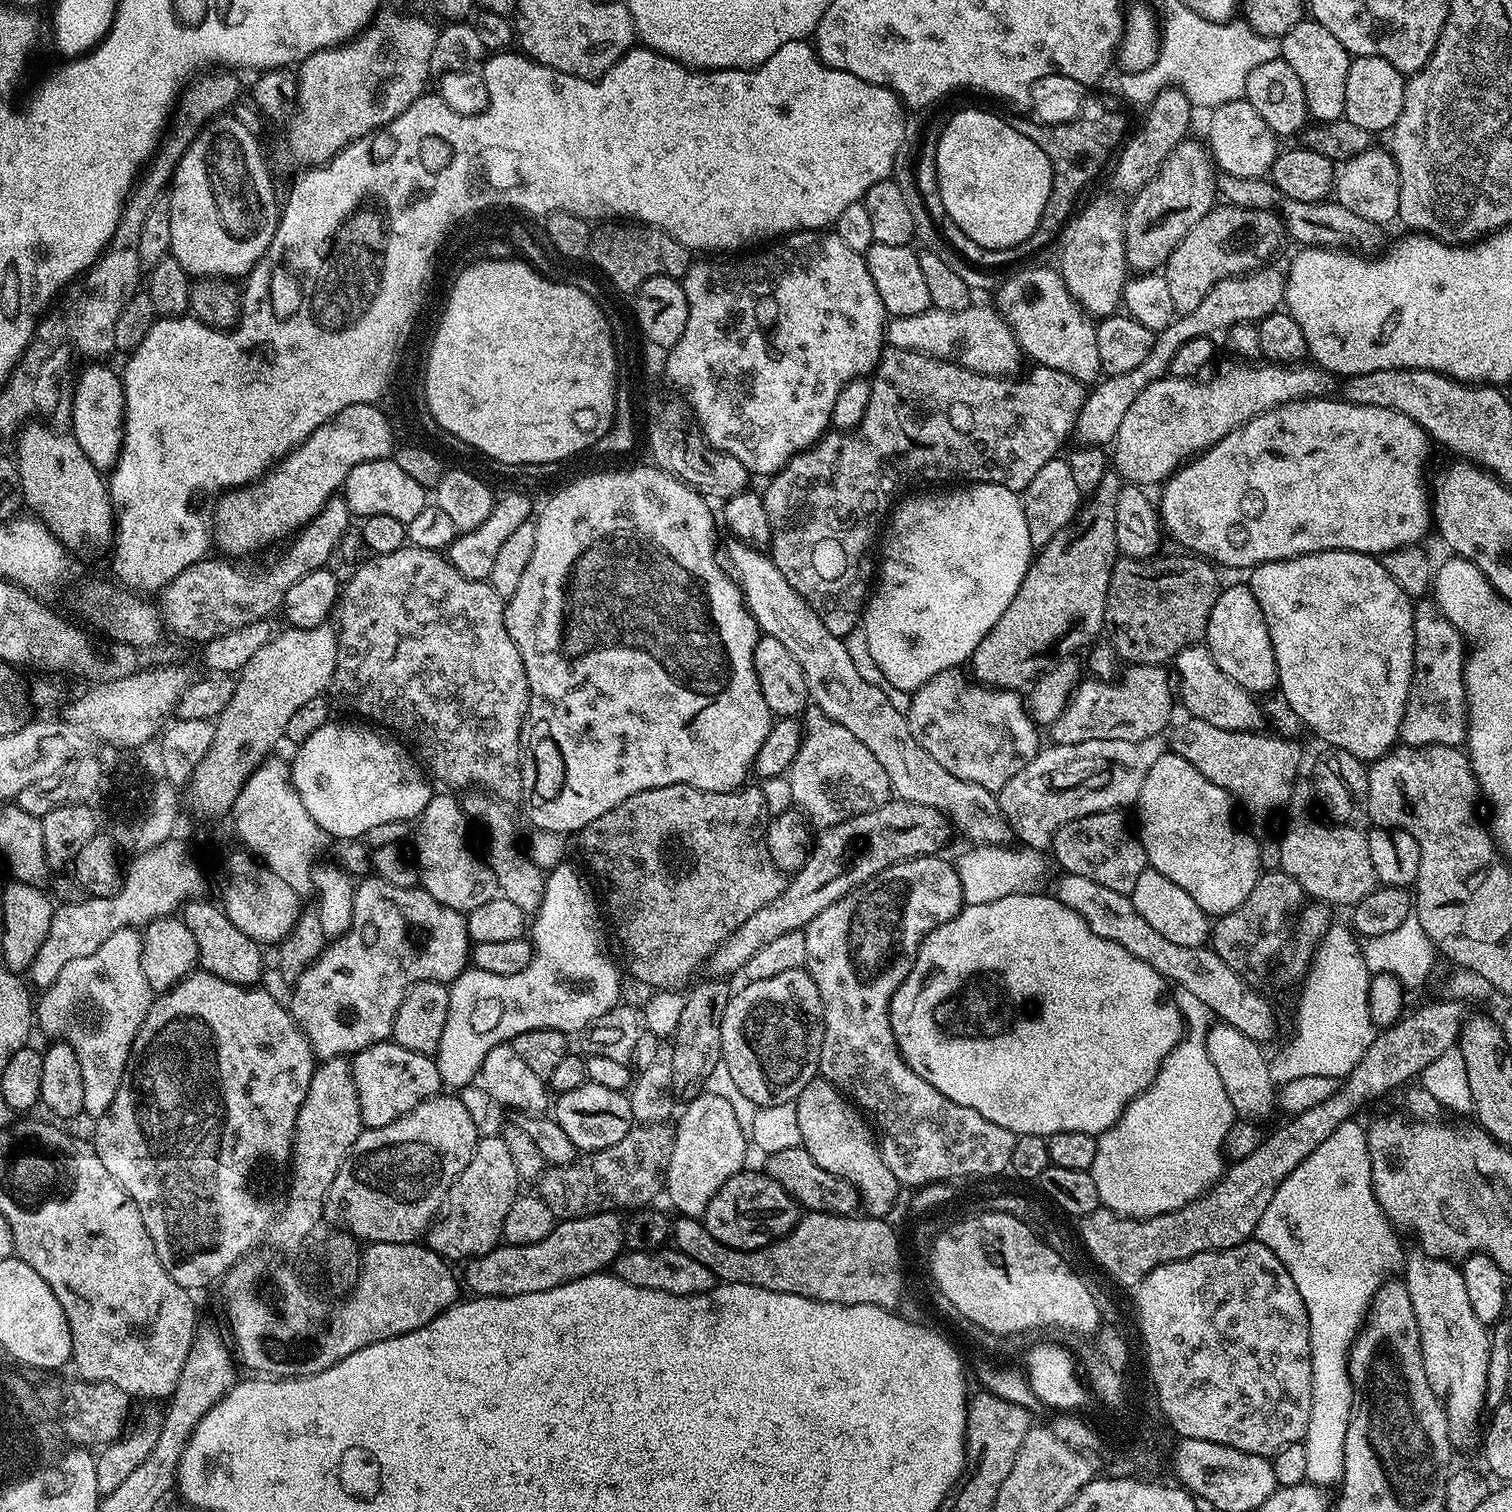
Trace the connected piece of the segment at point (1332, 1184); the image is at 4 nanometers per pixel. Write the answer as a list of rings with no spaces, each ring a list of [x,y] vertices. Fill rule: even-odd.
[[[1349,1122],[1338,1126],[1338,1130],[1334,1130],[1334,1134],[1330,1134],[1330,1138],[1323,1140],[1278,1186],[1278,1190],[1274,1194],[1270,1206],[1266,1206],[1266,1214],[1262,1214],[1262,1218],[1258,1222],[1255,1235],[1258,1237],[1259,1243],[1265,1244],[1276,1255],[1278,1262],[1282,1262],[1282,1266],[1286,1266],[1290,1278],[1294,1278],[1294,1286],[1298,1286],[1298,1294],[1302,1294],[1302,1302],[1306,1306],[1306,1314],[1310,1322],[1312,1405],[1310,1406],[1310,1422],[1308,1423],[1308,1429],[1302,1441],[1306,1450],[1306,1481],[1317,1486],[1329,1486],[1328,1484],[1336,1486],[1344,1478],[1346,1430],[1348,1429],[1348,1419],[1352,1417],[1352,1407],[1348,1405],[1348,1386],[1352,1383],[1352,1379],[1348,1373],[1348,1352],[1352,1349],[1352,1342],[1357,1339],[1358,1333],[1365,1323],[1366,1313],[1369,1311],[1372,1297],[1376,1295],[1377,1290],[1389,1279],[1384,1275],[1384,1272],[1387,1272],[1390,1277],[1393,1275],[1393,1272],[1388,1269],[1388,1260],[1396,1260],[1396,1256],[1404,1260],[1406,1256],[1405,1249],[1400,1245],[1399,1238],[1401,1239],[1401,1237],[1398,1235],[1397,1229],[1394,1227],[1392,1221],[1384,1217],[1384,1212],[1378,1206],[1376,1195],[1372,1189],[1372,1171],[1370,1170],[1367,1131],[1363,1127],[1359,1128],[1356,1122]]]

